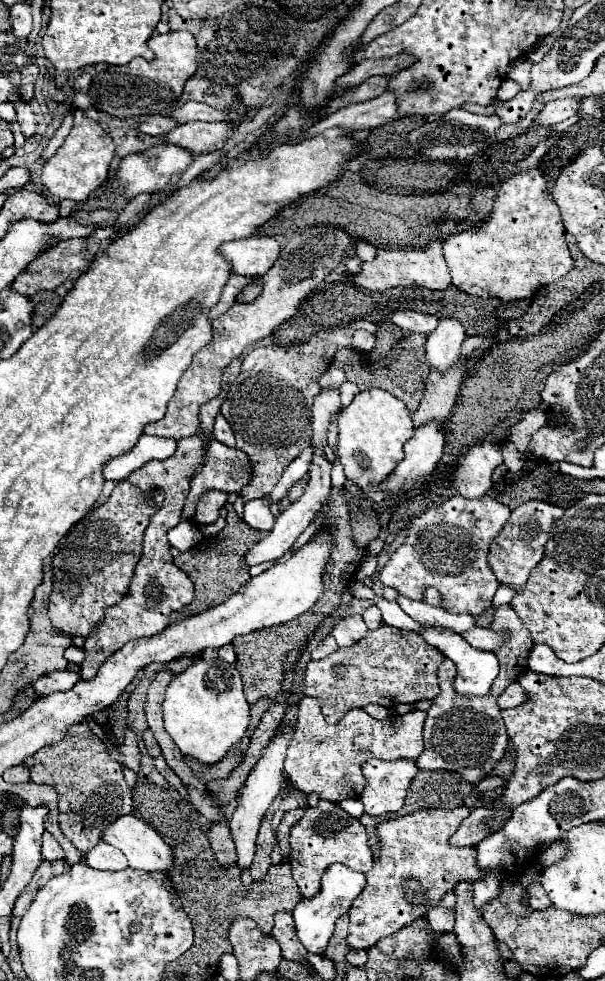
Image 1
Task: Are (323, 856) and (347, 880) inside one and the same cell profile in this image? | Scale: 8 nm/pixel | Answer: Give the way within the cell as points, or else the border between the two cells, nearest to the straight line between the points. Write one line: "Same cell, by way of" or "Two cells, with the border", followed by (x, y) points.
Two cells, with the border (303, 898), (310, 898), (318, 893), (322, 875), (334, 863), (343, 863), (354, 871), (366, 874)

